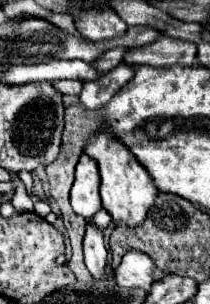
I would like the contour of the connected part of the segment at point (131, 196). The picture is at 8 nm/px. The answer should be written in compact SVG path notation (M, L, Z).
M94 134L90 138L90 142L86 144L84 152L88 156L92 156L98 162L98 170L100 170L100 196L102 196L102 204L108 210L108 214L112 216L114 222L124 222L130 228L136 228L136 224L142 224L142 220L146 218L146 212L150 210L150 206L154 204L154 198L158 194L150 174L140 166L140 162L126 152L126 148L110 138L108 134Z

